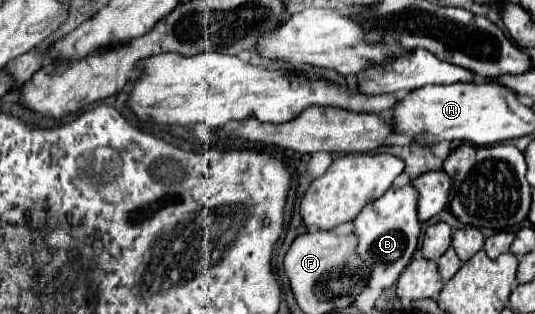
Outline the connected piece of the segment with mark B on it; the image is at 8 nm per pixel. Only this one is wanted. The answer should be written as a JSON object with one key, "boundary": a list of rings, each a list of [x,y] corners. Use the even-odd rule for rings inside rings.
{"boundary":[[[410,184],[402,188],[392,186],[380,200],[366,204],[360,210],[360,216],[356,216],[356,220],[352,222],[354,234],[358,238],[356,254],[370,268],[368,288],[380,288],[380,290],[390,288],[398,280],[402,270],[408,266],[420,234],[416,204],[418,204],[418,194]]]}

